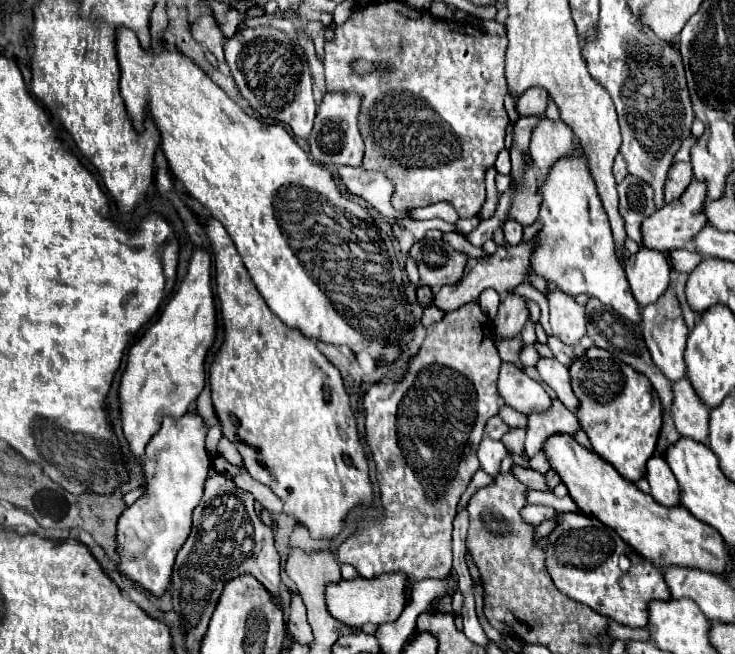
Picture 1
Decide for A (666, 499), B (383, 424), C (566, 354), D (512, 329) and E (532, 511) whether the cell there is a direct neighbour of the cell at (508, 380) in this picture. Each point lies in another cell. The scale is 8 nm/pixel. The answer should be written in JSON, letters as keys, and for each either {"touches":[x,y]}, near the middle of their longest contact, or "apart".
{"A":"apart","B":{"touches":[496,382]},"C":"apart","D":"apart","E":"apart"}

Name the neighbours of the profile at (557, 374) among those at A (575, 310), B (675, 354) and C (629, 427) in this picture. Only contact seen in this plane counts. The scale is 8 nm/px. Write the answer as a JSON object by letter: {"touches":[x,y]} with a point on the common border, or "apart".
{"A":"apart","B":"apart","C":{"touches":[572,389]}}

